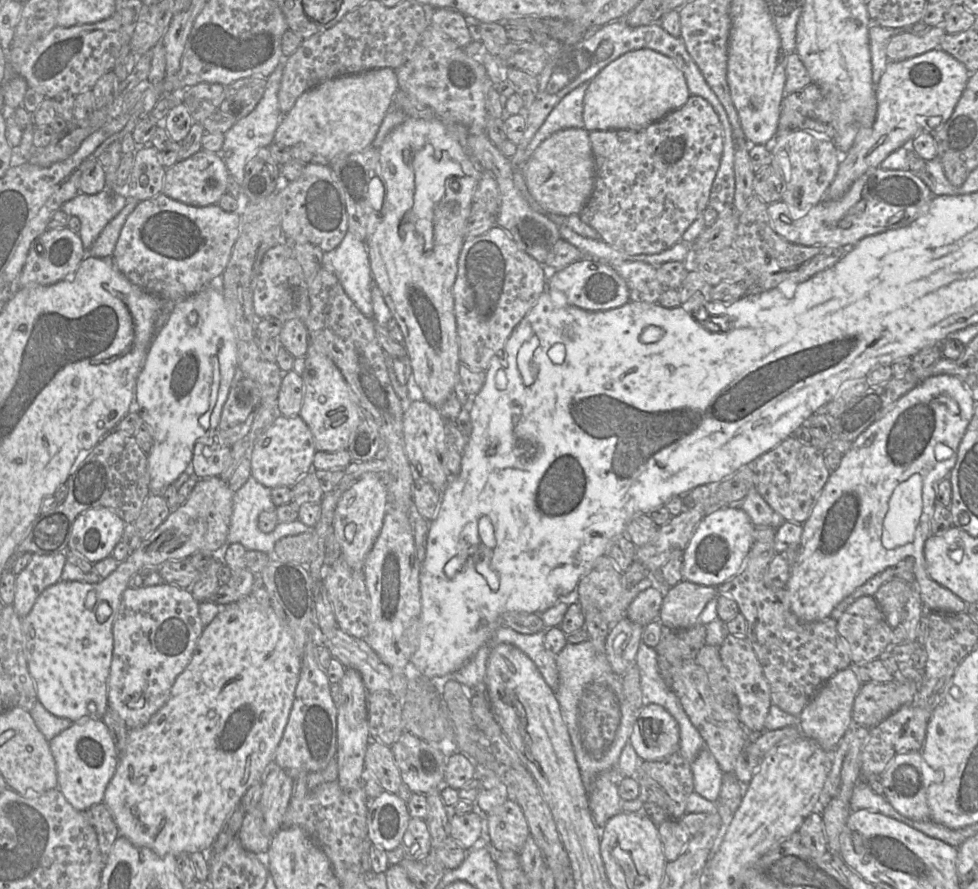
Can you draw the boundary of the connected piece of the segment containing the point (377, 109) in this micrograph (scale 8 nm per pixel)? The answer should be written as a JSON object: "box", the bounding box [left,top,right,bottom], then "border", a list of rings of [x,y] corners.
{"box":[274,67,399,163],"border":[[[388,67],[370,69],[357,74],[342,75],[342,76],[325,80],[317,84],[316,86],[308,89],[300,97],[298,97],[293,107],[285,115],[283,115],[283,118],[281,119],[279,126],[275,132],[274,141],[277,144],[289,146],[289,147],[294,147],[296,145],[304,145],[314,153],[314,155],[316,156],[315,161],[324,161],[326,163],[328,163],[330,160],[334,160],[338,156],[344,156],[351,152],[364,150],[371,146],[372,141],[381,124],[381,121],[384,118],[386,112],[391,107],[394,94],[398,89],[399,89],[399,85],[398,85],[396,72],[394,69],[388,68]]]}

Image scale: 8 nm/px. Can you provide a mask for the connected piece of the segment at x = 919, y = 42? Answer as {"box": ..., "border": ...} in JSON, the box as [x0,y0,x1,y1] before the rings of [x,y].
{"box":[886,26,947,62],"border":[[[942,26],[932,27],[923,36],[912,33],[895,35],[888,43],[886,54],[890,62],[901,62],[931,50],[940,49],[940,43],[947,33]]]}

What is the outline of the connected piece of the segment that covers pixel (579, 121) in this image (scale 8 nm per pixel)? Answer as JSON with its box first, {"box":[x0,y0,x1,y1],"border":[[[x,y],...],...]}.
{"box":[527,82,588,160],"border":[[[586,82],[573,89],[553,108],[528,145],[527,160],[553,133],[568,128],[584,128],[583,100],[588,84]]]}

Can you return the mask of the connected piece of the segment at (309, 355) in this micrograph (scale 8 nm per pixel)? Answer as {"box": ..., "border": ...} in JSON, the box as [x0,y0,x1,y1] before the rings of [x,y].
{"box":[299,342,362,450],"border":[[[311,342],[305,355],[305,369],[301,375],[304,397],[299,415],[313,434],[316,450],[347,450],[351,435],[362,419],[356,396],[332,359]]]}

